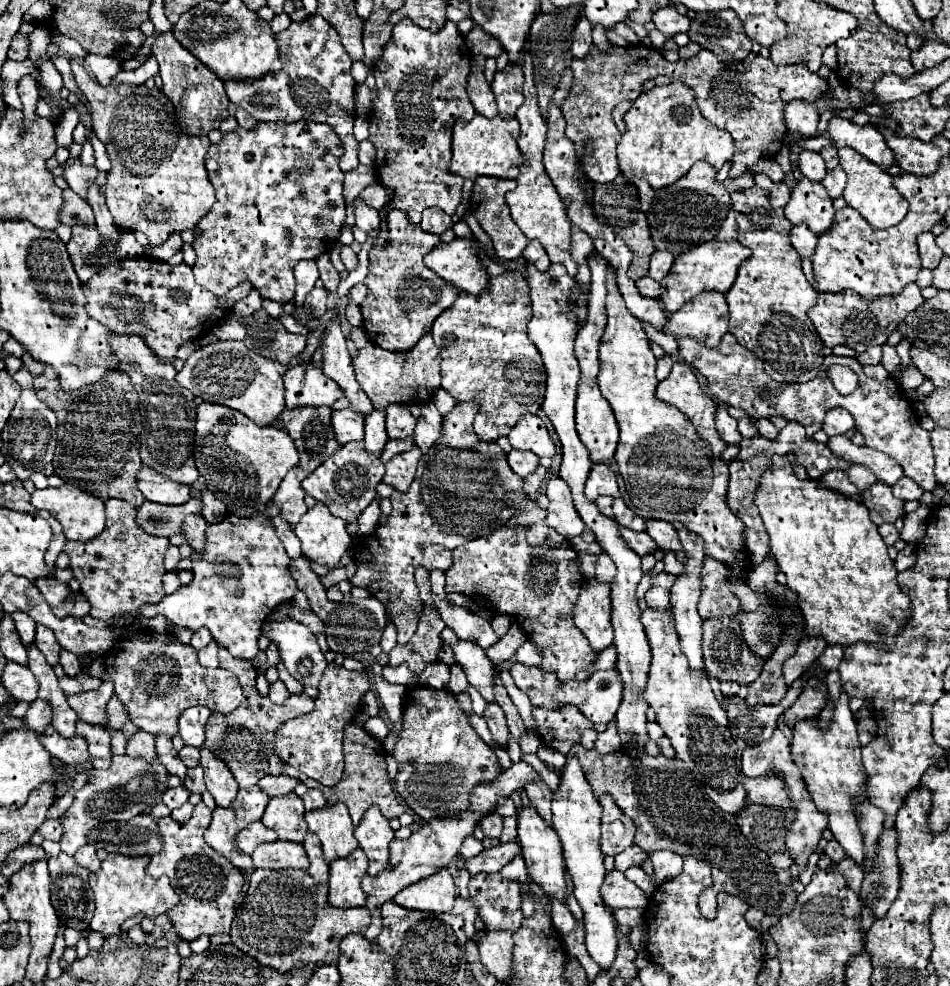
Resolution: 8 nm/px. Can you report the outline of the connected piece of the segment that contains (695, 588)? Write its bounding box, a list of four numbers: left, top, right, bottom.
[670,529,704,669]

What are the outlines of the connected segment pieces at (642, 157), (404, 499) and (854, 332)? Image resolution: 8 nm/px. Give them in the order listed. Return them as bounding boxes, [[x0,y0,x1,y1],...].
[[618,81,734,189],[350,401,526,621],[808,283,924,347]]

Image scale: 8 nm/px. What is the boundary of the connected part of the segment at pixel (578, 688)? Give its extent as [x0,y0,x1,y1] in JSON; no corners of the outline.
[512,663,622,723]

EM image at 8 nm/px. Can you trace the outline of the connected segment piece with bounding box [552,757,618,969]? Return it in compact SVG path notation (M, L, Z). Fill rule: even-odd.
M572 757L570 761L566 761L562 775L560 775L558 791L554 791L552 795L552 827L556 829L562 841L566 869L574 881L574 895L584 911L588 953L602 969L608 969L608 965L612 965L614 955L616 955L618 935L616 935L616 919L612 911L606 909L602 895L600 895L600 885L606 875L604 855L600 851L600 817L602 817L600 803L594 791L590 789L578 759Z

